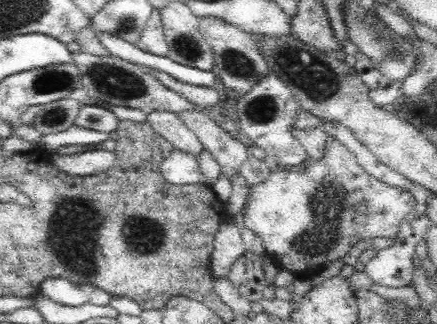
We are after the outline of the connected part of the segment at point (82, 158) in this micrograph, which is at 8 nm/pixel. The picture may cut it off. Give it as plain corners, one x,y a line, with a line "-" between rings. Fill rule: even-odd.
99,149
66,156
55,153
51,156
51,162
66,174
87,177
113,167
116,154
105,150
99,151

